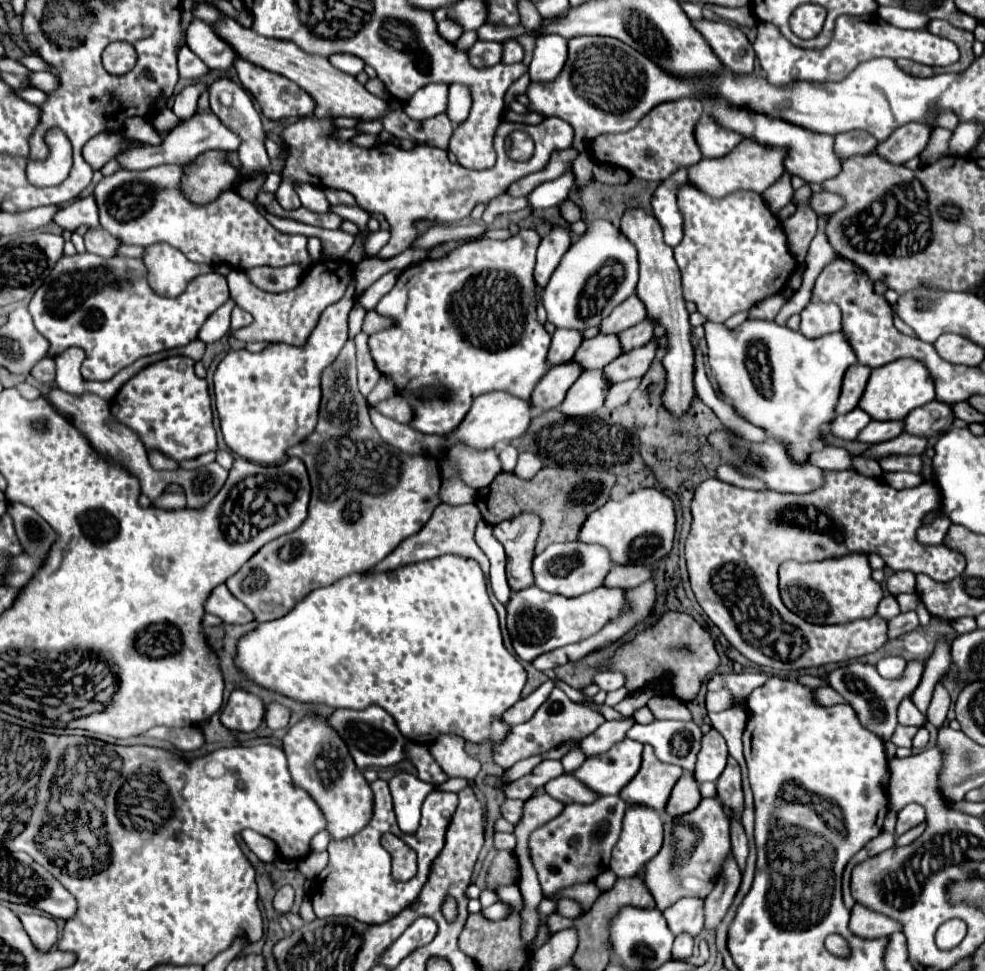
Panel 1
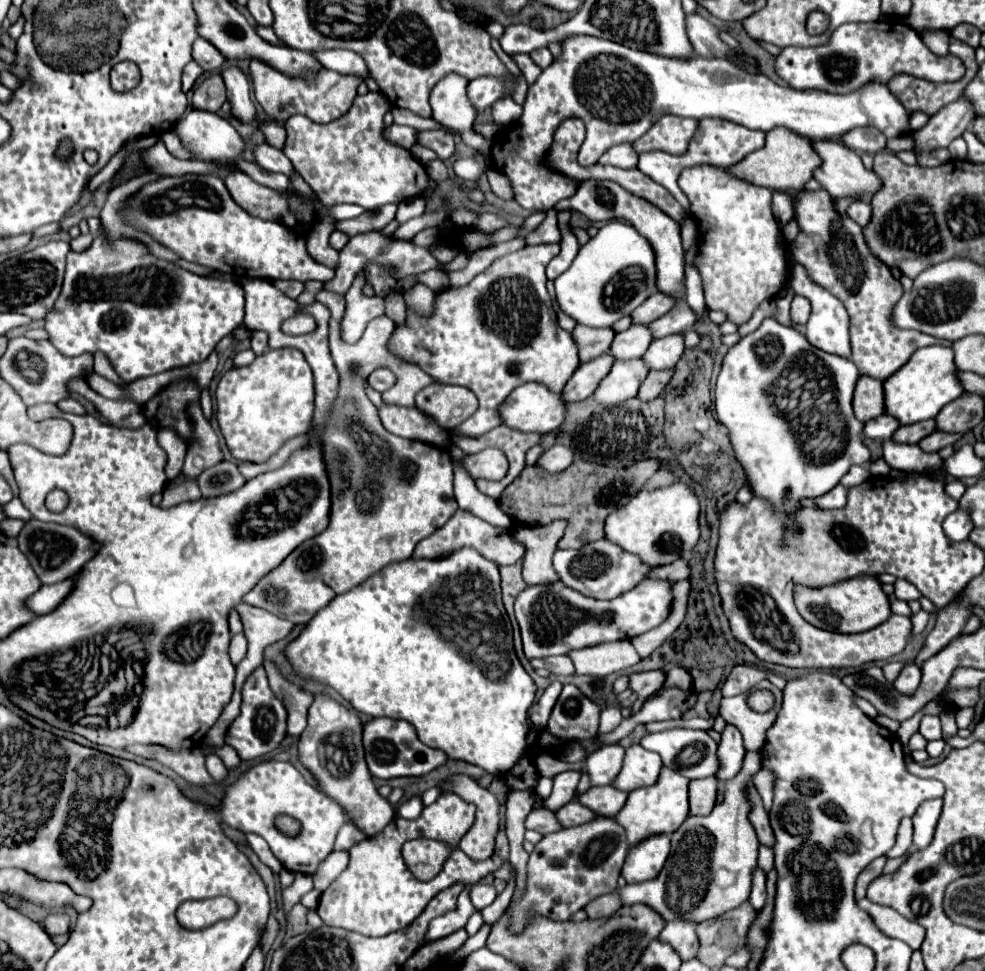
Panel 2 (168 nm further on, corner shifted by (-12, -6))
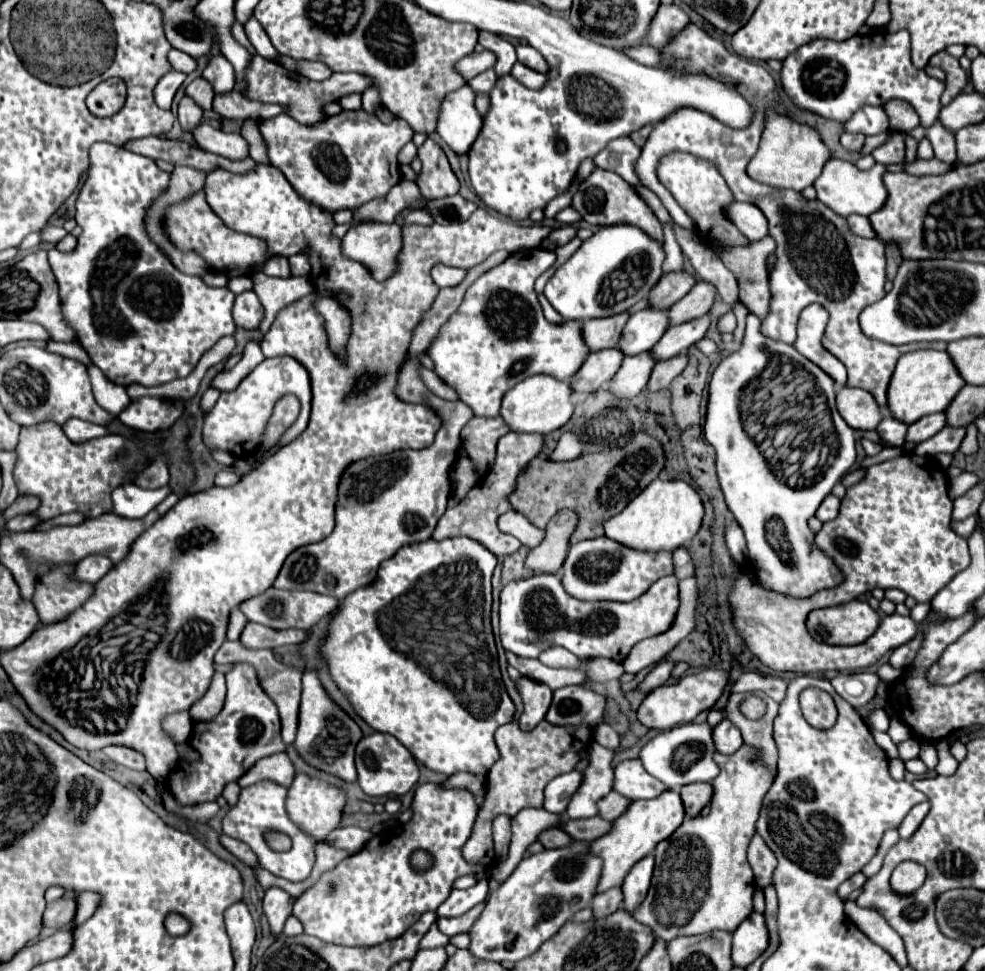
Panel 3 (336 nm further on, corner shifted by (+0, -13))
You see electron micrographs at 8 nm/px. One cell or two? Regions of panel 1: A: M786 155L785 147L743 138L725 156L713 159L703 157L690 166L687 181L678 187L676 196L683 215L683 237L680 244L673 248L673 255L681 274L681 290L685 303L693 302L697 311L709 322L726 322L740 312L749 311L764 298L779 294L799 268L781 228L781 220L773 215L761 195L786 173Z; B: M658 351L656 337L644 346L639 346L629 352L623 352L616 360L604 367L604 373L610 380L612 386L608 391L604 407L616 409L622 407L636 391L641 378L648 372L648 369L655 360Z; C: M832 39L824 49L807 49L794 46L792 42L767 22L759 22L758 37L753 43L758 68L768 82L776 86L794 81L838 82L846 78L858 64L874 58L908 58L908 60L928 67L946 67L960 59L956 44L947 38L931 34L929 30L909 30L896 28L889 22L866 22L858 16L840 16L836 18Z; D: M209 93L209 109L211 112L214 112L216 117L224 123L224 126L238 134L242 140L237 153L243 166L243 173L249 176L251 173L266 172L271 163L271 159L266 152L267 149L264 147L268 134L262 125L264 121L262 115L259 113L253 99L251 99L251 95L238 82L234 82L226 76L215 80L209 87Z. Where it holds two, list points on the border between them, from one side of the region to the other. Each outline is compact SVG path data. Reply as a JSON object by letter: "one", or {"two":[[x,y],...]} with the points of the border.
{"A":{"two":[[687,181],[714,197],[721,197],[736,189],[749,189],[760,194]]},"B":{"two":[[640,379],[638,377],[624,378],[612,385]]},"C":"one","D":"one"}

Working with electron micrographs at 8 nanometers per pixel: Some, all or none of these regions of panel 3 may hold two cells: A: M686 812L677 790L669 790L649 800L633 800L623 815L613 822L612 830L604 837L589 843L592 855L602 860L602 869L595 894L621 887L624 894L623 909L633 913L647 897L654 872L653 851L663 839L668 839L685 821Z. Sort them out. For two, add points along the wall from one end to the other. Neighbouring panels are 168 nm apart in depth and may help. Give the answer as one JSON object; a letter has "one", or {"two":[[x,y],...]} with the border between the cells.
{"A":{"two":[[652,854],[644,856],[627,873],[621,886]]}}

